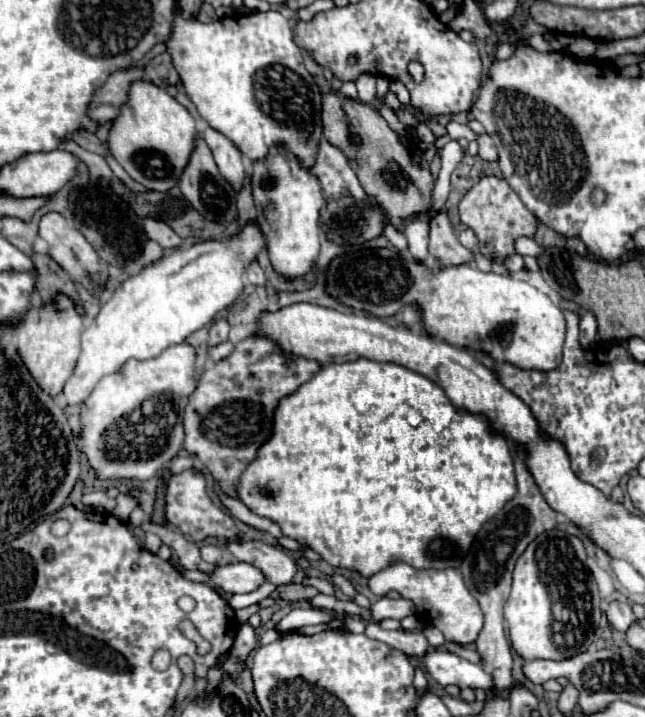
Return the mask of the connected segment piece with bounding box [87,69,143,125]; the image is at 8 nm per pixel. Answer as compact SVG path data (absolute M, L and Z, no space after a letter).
M131 69L131 71L117 71L113 73L101 89L95 91L87 115L97 123L103 125L119 115L119 107L127 101L127 89L133 81L141 79L143 71L141 69Z

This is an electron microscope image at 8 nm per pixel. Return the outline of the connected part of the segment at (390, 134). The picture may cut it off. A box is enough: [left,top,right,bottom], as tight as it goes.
[321,91,433,229]

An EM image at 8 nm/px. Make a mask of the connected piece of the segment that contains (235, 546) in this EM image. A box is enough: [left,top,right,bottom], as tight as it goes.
[225,541,297,585]

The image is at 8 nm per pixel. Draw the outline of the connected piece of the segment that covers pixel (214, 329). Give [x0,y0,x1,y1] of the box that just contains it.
[209,319,229,345]

